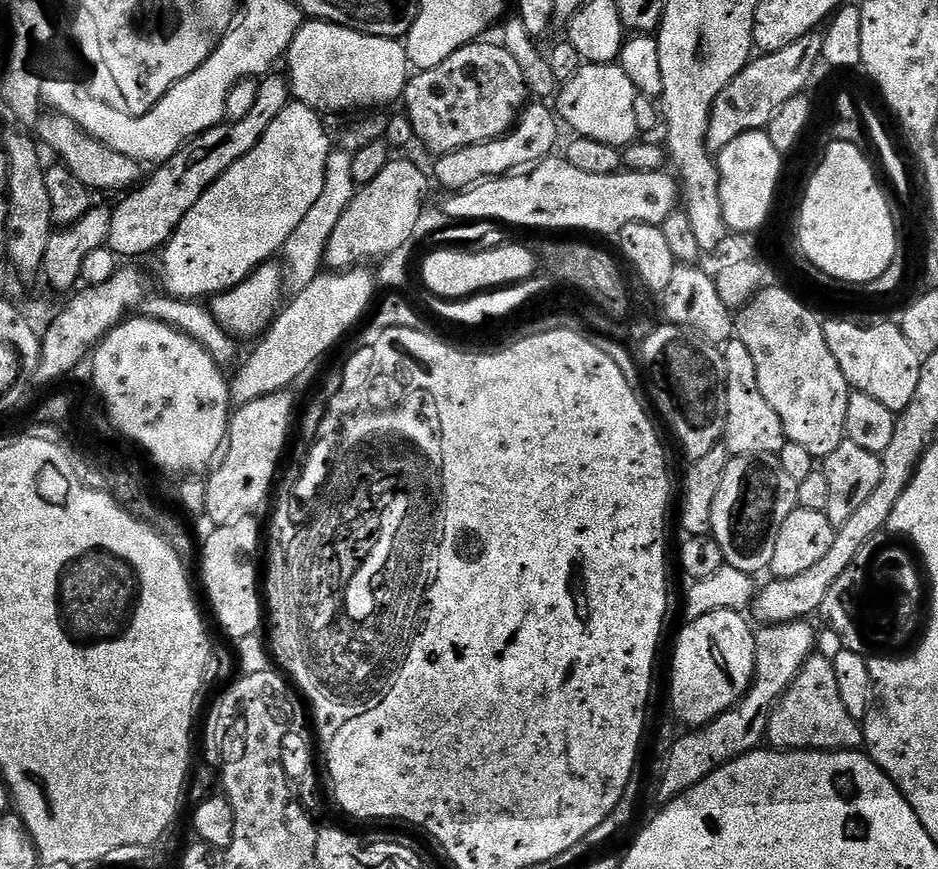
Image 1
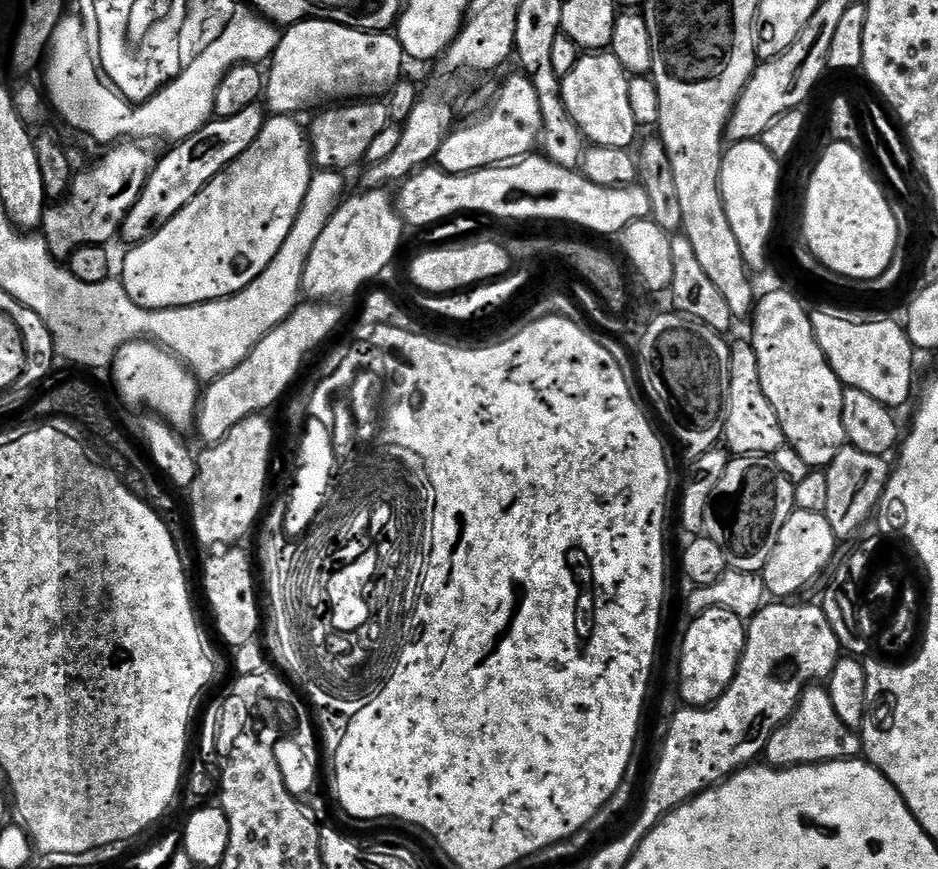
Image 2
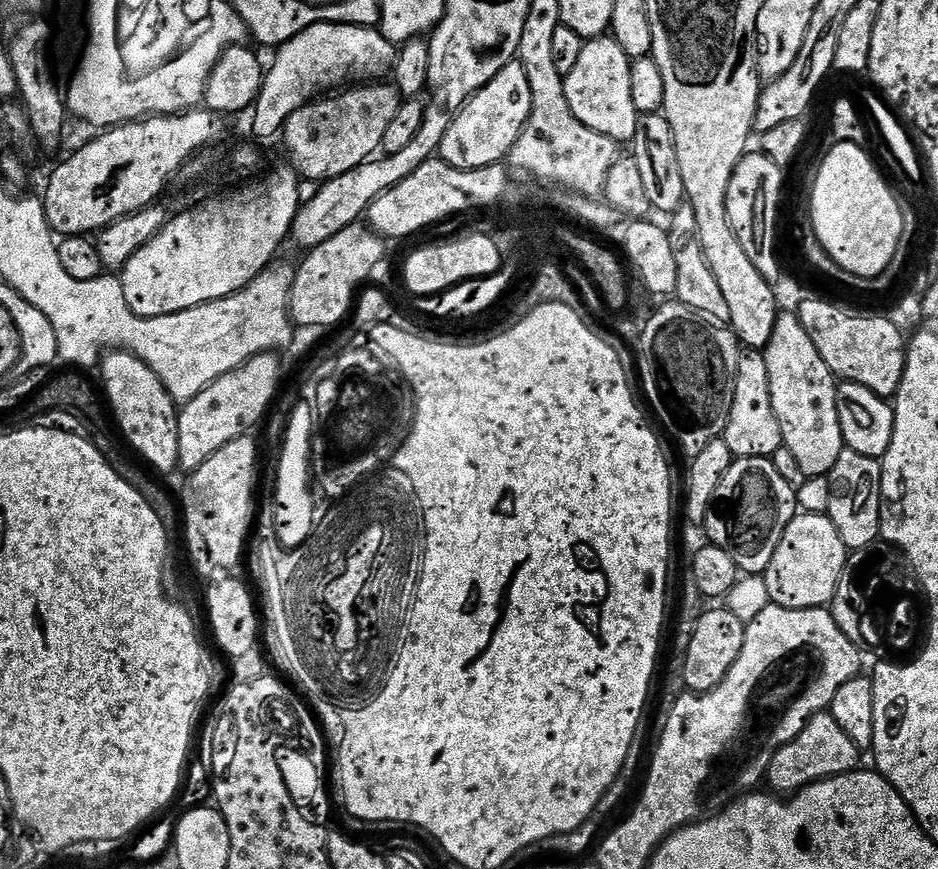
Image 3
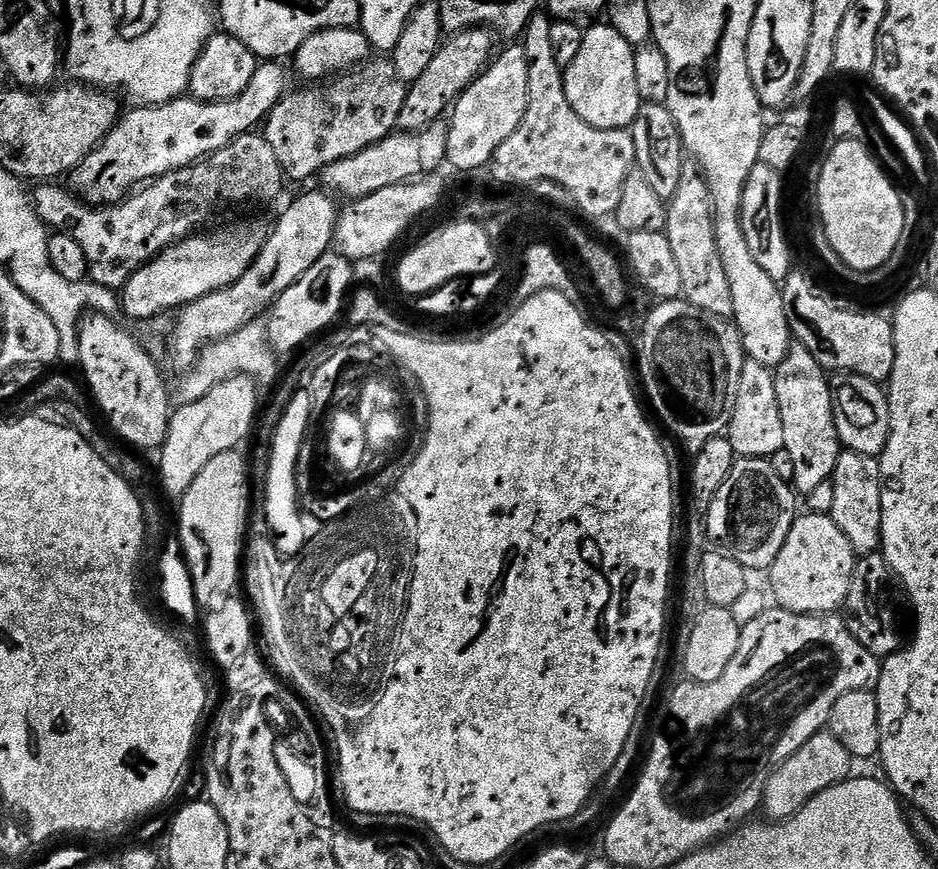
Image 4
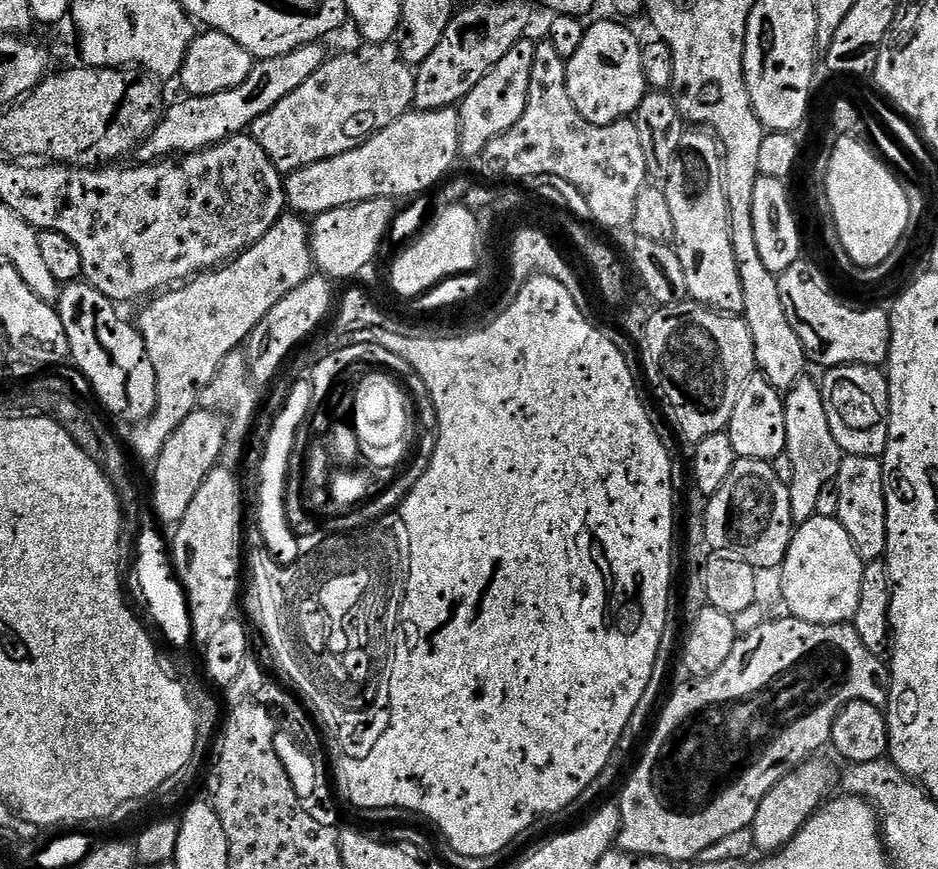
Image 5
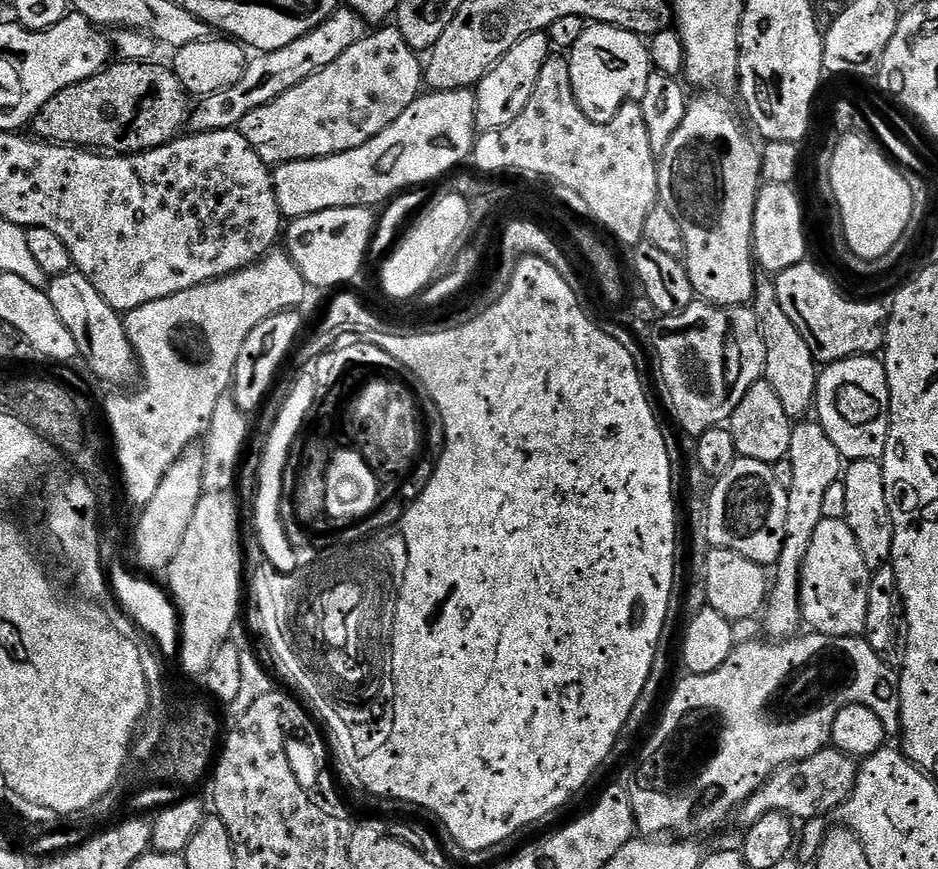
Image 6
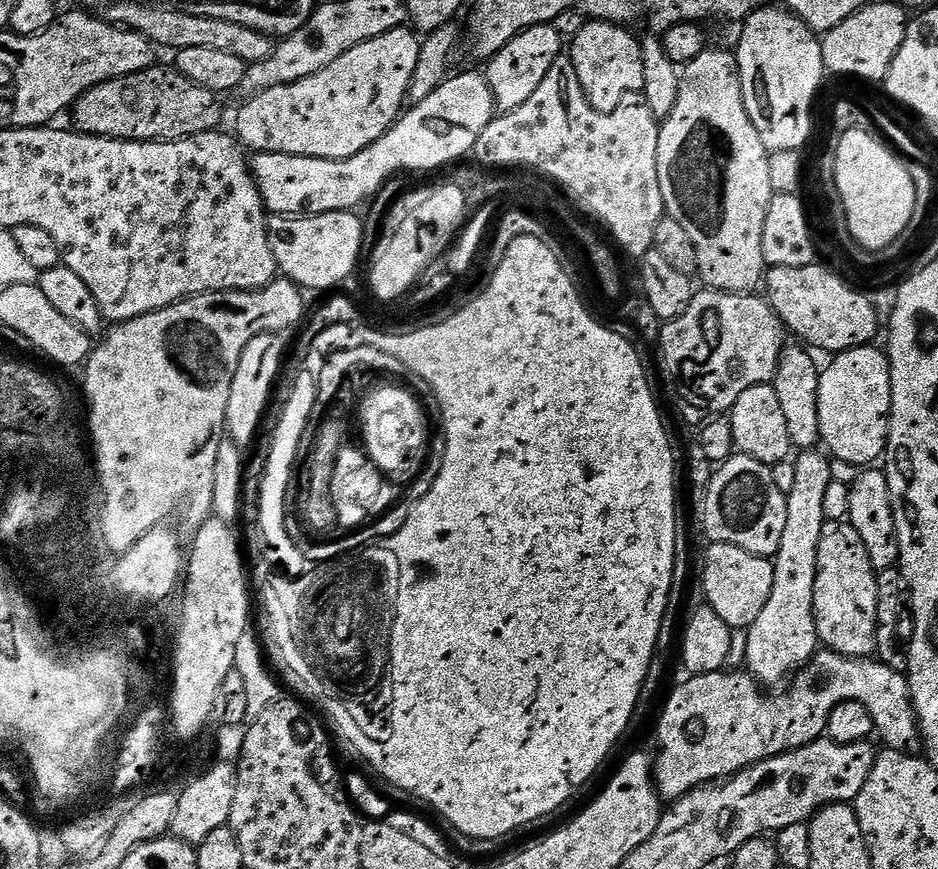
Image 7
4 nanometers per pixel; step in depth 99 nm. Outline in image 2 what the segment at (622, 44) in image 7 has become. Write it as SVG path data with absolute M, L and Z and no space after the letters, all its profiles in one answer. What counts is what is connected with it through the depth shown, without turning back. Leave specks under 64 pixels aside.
M611 51L581 55L578 66L562 78L560 93L570 118L580 128L585 141L595 146L618 146L631 149L637 143L638 125L630 110L630 76Z

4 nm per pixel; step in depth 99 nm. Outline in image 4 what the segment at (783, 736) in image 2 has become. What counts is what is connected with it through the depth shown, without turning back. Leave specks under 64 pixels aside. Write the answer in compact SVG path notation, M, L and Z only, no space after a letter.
M830 731L819 732L802 746L786 762L782 762L770 774L770 782L766 782L764 799L762 801L762 812L765 812L767 819L772 822L783 822L788 817L798 814L803 808L815 798L822 790L830 786L840 784L843 780L853 775L852 767L854 761L852 755L834 738Z

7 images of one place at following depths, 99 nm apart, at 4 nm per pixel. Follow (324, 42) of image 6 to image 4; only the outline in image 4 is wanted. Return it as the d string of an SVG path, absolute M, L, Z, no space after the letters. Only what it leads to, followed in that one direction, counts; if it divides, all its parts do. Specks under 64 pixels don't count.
M280 62L257 63L250 86L238 98L226 102L181 98L169 104L136 106L133 112L125 111L104 141L70 174L71 191L85 204L119 204L137 186L197 164L205 156L222 150L234 138L263 125L273 106L289 91L288 72L284 67Z

